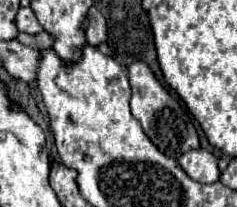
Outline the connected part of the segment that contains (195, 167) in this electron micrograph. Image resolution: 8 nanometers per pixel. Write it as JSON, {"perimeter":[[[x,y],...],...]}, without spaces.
{"perimeter":[[[198,149],[198,151],[188,151],[184,153],[180,159],[180,165],[184,167],[184,171],[198,183],[202,185],[210,185],[216,183],[220,179],[220,169],[218,169],[218,159],[206,151],[206,149]]]}

